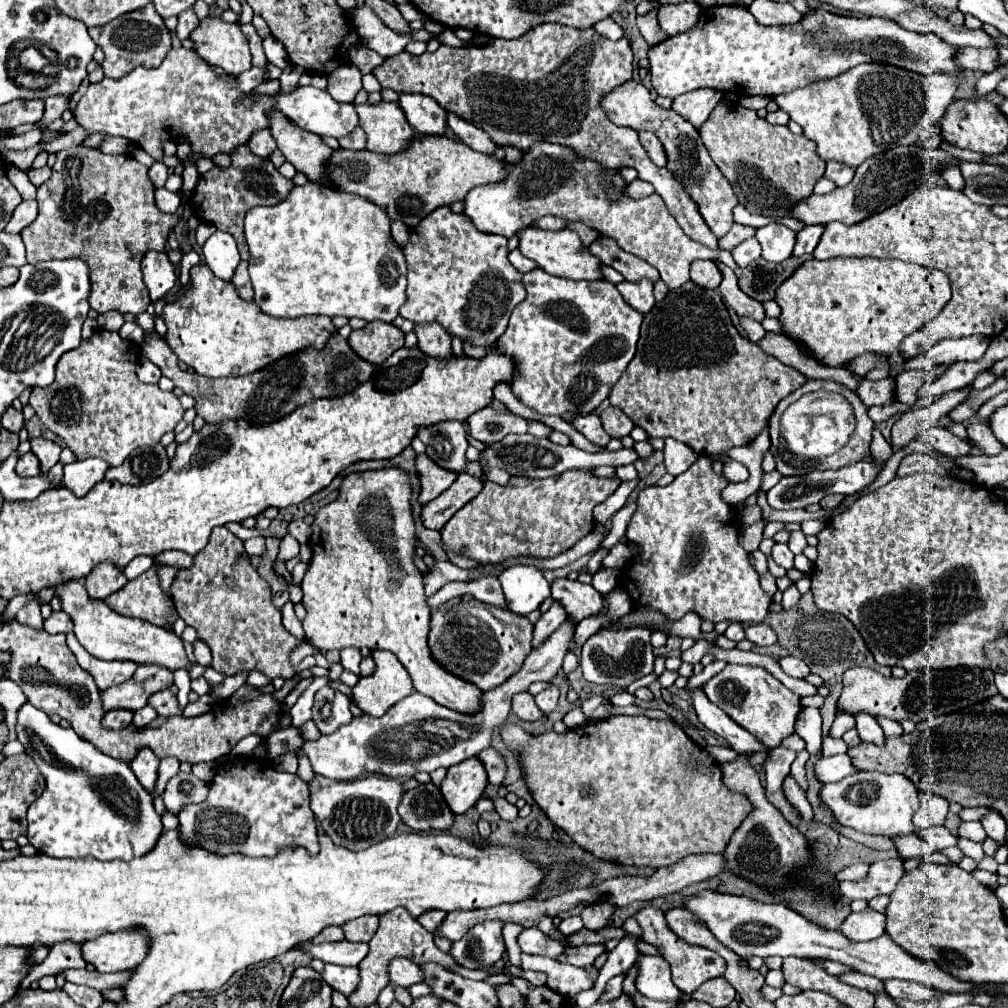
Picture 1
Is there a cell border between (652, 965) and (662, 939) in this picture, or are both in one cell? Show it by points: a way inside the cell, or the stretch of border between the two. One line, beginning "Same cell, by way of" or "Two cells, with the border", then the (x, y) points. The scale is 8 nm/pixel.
Two cells, with the border (661, 956), (669, 963), (670, 975), (673, 984), (682, 992), (682, 995)

